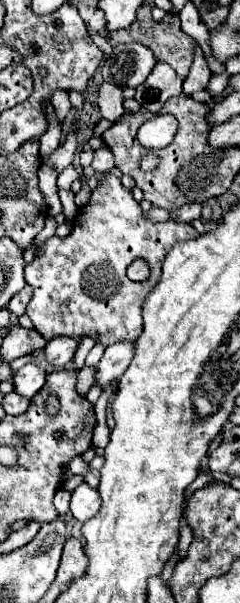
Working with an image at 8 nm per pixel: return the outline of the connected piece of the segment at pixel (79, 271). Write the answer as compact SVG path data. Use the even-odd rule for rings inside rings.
M108 173L98 181L98 187L92 191L90 201L78 211L72 223L72 233L64 239L58 239L56 235L48 239L42 249L42 255L26 267L26 283L34 289L34 295L26 307L26 315L32 319L36 331L46 341L54 339L54 335L68 335L74 339L88 335L96 343L102 343L106 347L122 339L136 341L142 333L142 303L146 295L154 289L154 285L160 281L160 265L164 257L174 247L174 243L196 237L198 233L190 223L176 223L172 219L166 223L146 221L132 193L122 187L118 177ZM136 257L144 257L152 269L150 279L144 283L134 283L126 277L126 267Z

